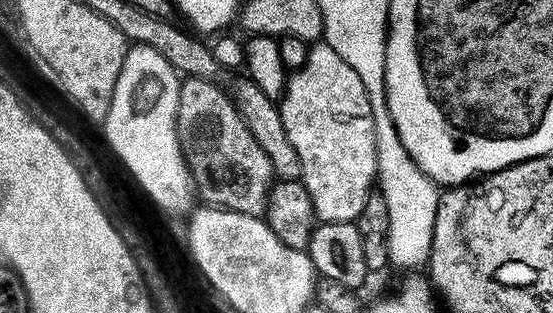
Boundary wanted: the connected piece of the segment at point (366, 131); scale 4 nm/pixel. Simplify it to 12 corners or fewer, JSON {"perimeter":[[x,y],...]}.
{"perimeter":[[318,40],[279,102],[321,222],[377,180],[363,80]]}

